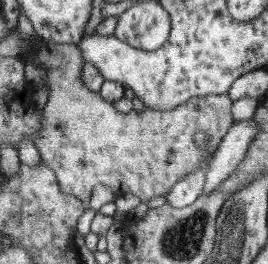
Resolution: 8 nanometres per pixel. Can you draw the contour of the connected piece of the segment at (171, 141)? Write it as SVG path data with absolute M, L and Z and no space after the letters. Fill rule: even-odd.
M34 35L29 39L28 52L37 64L46 68L46 85L49 87L49 100L42 110L44 127L38 132L38 139L34 142L42 154L43 162L56 172L63 192L75 195L85 203L91 200L93 190L99 184L108 186L117 196L129 192L141 201L169 194L184 176L205 169L201 167L201 160L207 154L213 154L223 142L227 128L231 126L231 102L227 94L195 97L170 111L146 108L141 112L121 113L115 103L105 100L100 92L93 92L85 85L82 76L86 60L79 45L55 43L53 50L49 50L49 44L43 37ZM202 131L208 135L208 141L204 145L195 142L197 134Z

